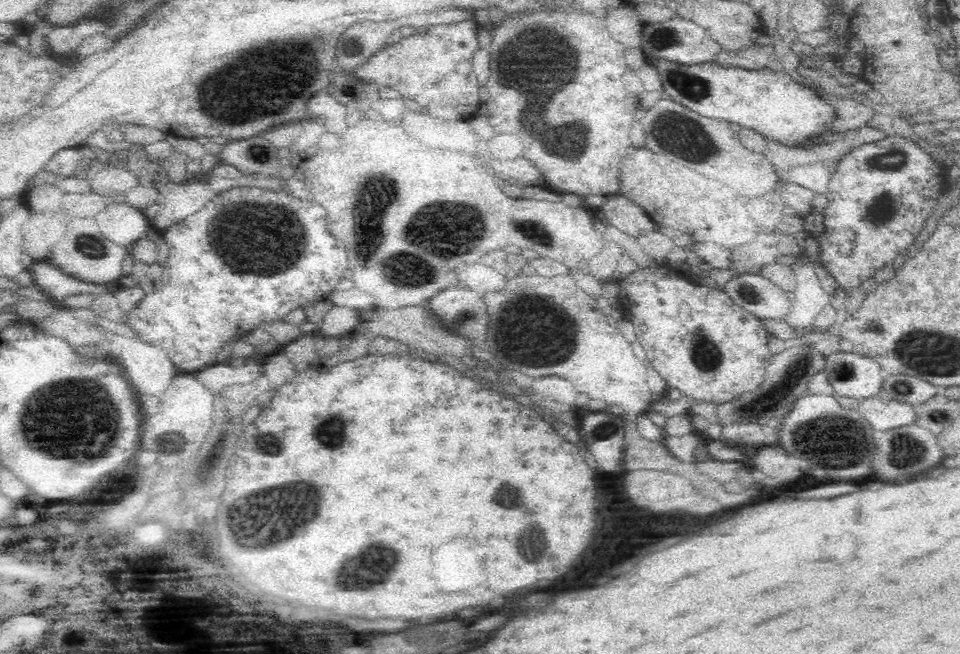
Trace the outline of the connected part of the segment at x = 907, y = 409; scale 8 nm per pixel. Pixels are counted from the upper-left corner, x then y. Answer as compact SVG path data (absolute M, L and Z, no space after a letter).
M880 394L876 397L865 398L858 406L861 415L867 418L877 434L890 428L911 427L908 424L916 422L916 408L917 405L911 402L887 399Z

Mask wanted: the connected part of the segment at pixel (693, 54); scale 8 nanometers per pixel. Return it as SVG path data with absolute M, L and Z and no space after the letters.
M678 14L674 18L668 18L668 20L643 24L639 49L643 64L659 59L686 65L702 64L722 60L722 54L718 54L720 50L722 50L722 47L718 46L714 42L714 38L706 33L706 28L700 26L690 15Z

